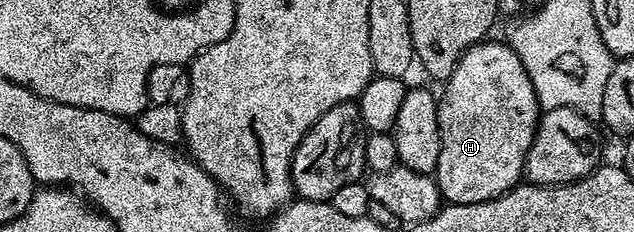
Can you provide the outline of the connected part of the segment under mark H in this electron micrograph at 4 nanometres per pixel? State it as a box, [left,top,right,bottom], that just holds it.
[436,39,540,205]

